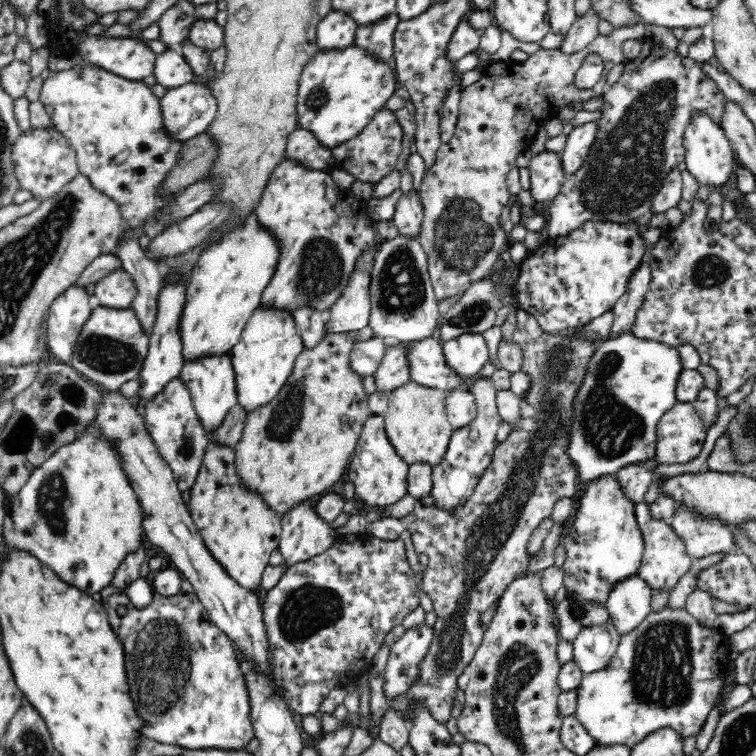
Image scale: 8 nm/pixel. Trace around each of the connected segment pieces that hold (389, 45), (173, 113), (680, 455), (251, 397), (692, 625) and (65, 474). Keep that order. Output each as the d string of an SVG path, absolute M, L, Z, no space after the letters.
M389 13L382 20L372 24L362 24L356 30L354 44L367 48L383 61L392 61L394 52L394 35L401 19L395 13Z
M196 81L167 89L160 98L160 105L164 127L173 137L184 142L206 131L218 112L218 101L211 84Z
M678 402L661 416L655 459L664 465L690 463L701 453L706 436L696 407L691 402Z
M262 305L254 309L244 325L240 340L230 350L236 373L238 404L250 412L270 402L282 388L303 347L296 321L288 309L275 305Z
M666 603L662 610L651 610L646 618L636 625L636 628L621 634L615 655L612 656L607 665L604 665L604 668L582 675L581 683L576 688L578 703L575 715L578 717L578 721L590 731L590 735L596 739L596 744L627 744L633 748L634 743L640 742L649 732L654 732L657 728L663 726L675 728L684 739L696 736L704 725L711 709L715 706L718 697L723 692L725 676L728 674L731 664L729 654L728 636L723 634L718 627L703 625L699 620L696 620L695 616L692 616L692 613L686 607L672 608L670 604Z
M90 424L74 440L58 448L39 468L32 469L28 481L6 506L3 543L17 552L28 553L52 568L73 587L88 594L100 593L112 583L116 569L144 538L143 510L128 476L117 442L104 436L103 428Z

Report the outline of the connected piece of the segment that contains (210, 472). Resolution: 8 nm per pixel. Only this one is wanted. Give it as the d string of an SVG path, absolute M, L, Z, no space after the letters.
M216 430L207 432L208 446L196 482L186 494L187 507L208 550L224 566L228 575L242 586L256 590L269 565L271 552L279 548L281 516L267 504L260 492L250 489L243 482L237 472L235 446L217 441Z

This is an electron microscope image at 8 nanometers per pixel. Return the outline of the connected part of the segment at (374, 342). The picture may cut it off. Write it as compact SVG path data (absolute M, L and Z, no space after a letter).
M373 335L369 340L357 342L351 352L351 365L363 377L373 375L384 358L390 341Z

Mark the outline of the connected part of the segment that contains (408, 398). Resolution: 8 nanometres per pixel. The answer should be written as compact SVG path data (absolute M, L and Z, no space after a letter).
M410 380L395 388L389 396L387 410L383 415L386 433L396 453L408 464L426 462L438 464L448 448L448 443L455 432L450 425L445 407L447 391L428 388Z

